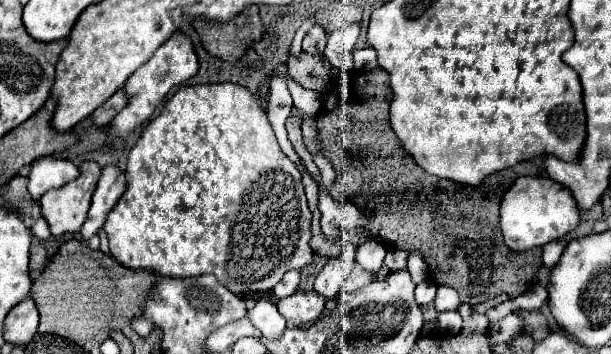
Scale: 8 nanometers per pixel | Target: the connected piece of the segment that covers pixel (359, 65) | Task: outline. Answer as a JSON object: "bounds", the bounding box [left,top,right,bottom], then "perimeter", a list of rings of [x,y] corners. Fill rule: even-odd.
{"bounds":[354,46,378,70],"perimeter":[[[370,46],[354,50],[354,68],[356,70],[374,70],[374,68],[378,68],[376,52]]]}

